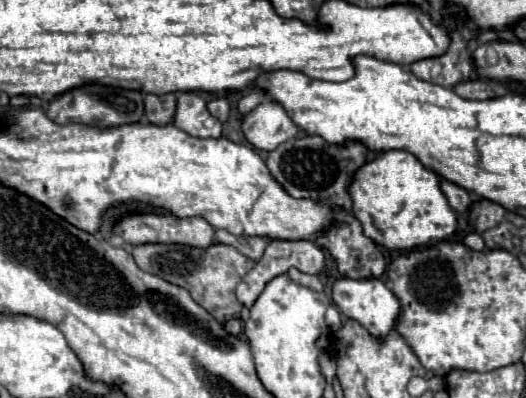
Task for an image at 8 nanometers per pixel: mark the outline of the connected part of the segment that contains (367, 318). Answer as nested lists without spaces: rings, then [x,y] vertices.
[[[339,278],[333,286],[333,302],[347,318],[357,320],[361,326],[367,328],[371,336],[379,340],[383,340],[389,334],[389,330],[397,326],[397,318],[401,316],[401,304],[397,296],[379,278],[369,278],[369,280]]]

